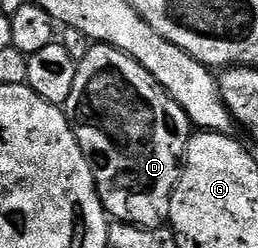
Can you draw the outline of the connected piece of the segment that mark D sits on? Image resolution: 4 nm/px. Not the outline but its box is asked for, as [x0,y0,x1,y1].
[66,44,193,230]

